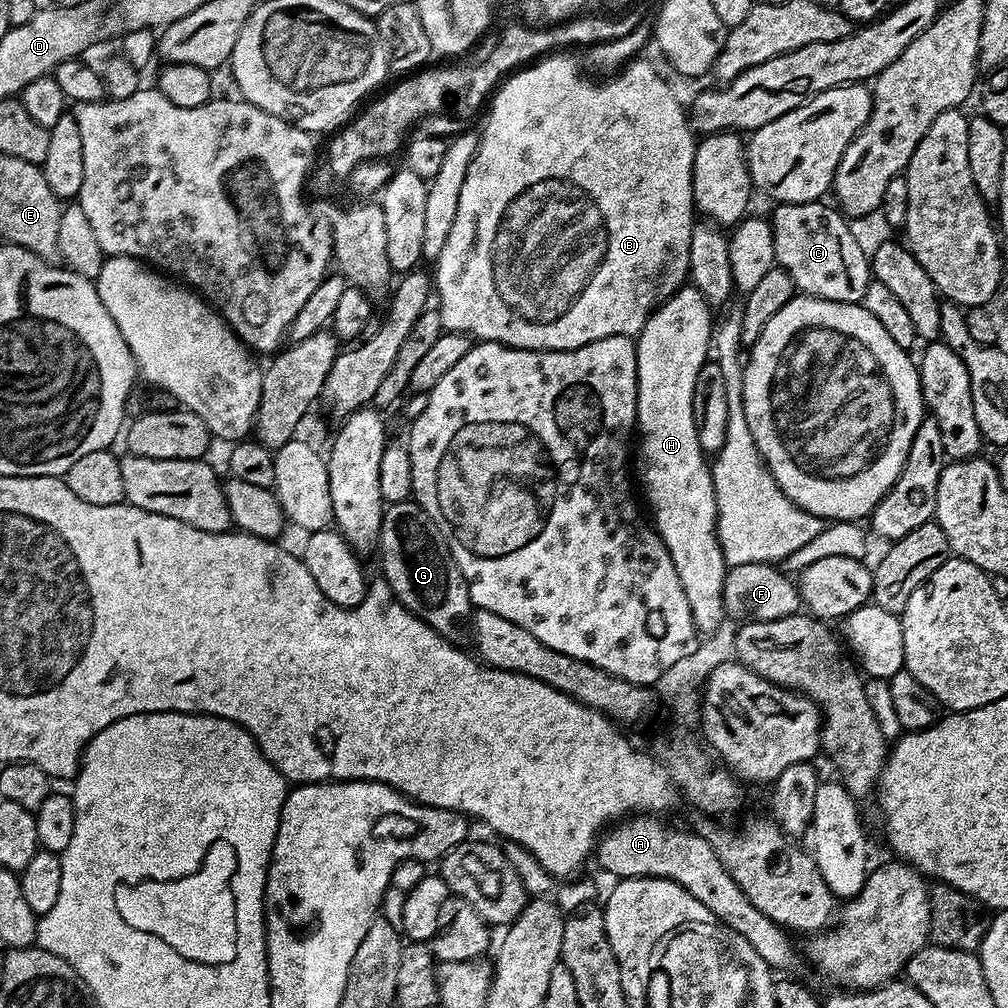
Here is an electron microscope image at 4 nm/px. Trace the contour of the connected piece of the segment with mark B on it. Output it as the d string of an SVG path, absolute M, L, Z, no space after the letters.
M549 54L509 75L495 89L487 109L488 121L484 124L484 132L479 133L480 145L470 162L470 170L466 170L466 182L462 182L462 194L458 194L458 214L454 218L454 227L450 229L450 238L446 238L446 246L442 246L442 254L434 262L434 292L440 303L438 309L441 314L443 327L450 332L464 332L471 336L473 341L487 342L489 344L505 344L511 348L525 348L526 350L538 350L539 352L565 352L586 346L595 340L610 338L611 336L637 337L644 329L648 317L654 309L668 300L679 288L685 287L689 279L688 267L690 266L690 238L692 237L692 226L694 223L694 205L692 203L692 171L694 170L694 150L698 143L694 135L694 129L686 115L686 108L678 104L673 93L666 86L666 82L658 76L651 59L633 58L619 69L613 80L587 80L580 73L580 68L571 60L568 54Z

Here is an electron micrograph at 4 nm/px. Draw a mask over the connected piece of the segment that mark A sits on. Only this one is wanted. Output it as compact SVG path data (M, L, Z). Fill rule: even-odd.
M633 814L611 825L601 835L594 849L594 860L610 875L616 876L612 878L633 880L651 876L657 880L673 880L698 898L698 902L702 902L702 906L706 906L706 910L710 910L716 919L730 926L730 930L742 934L742 938L746 938L746 942L758 950L758 958L762 958L769 968L796 968L800 960L802 964L801 953L788 937L791 935L766 918L766 914L762 914L762 910L758 910L754 902L742 894L738 882L730 878L726 866L722 866L718 854L699 831L687 832L684 828L675 828L656 814Z

